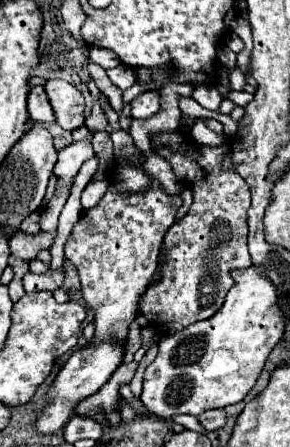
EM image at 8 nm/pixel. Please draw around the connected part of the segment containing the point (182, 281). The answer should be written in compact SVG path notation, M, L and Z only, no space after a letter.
M184 133L184 137L186 137L186 147L188 147L186 153L178 153L178 151L174 153L166 147L160 147L158 153L172 165L178 179L188 181L194 195L194 203L188 215L182 221L176 221L168 229L166 239L164 239L166 265L162 267L162 279L148 287L140 305L142 315L162 335L174 335L182 331L184 327L188 327L190 323L210 319L222 307L226 293L234 285L232 283L234 279L230 279L230 271L246 269L252 265L250 253L248 253L248 215L246 215L250 207L250 189L246 181L230 165L230 145L226 143L222 147L198 147L188 133Z

